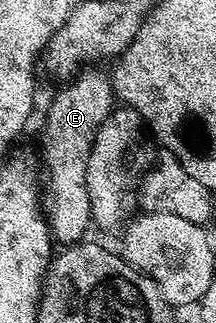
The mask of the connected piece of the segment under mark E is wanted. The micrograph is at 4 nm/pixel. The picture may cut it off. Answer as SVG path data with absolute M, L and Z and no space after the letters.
M88 66L83 70L76 72L75 75L67 81L68 88L64 88L56 97L52 100L52 105L48 108L48 121L44 124L44 133L40 136L40 148L38 147L38 156L42 161L43 171L46 173L46 195L42 200L42 207L46 213L46 219L48 222L48 229L52 232L53 241L59 242L64 246L71 246L77 242L83 241L85 239L84 231L87 230L88 224L93 223L92 218L92 207L90 206L90 194L86 190L86 166L90 162L90 150L92 149L92 143L94 138L98 134L98 130L106 122L106 118L111 114L114 107L114 95L112 90L112 81L110 79L109 73L107 71L103 72L100 66Z

